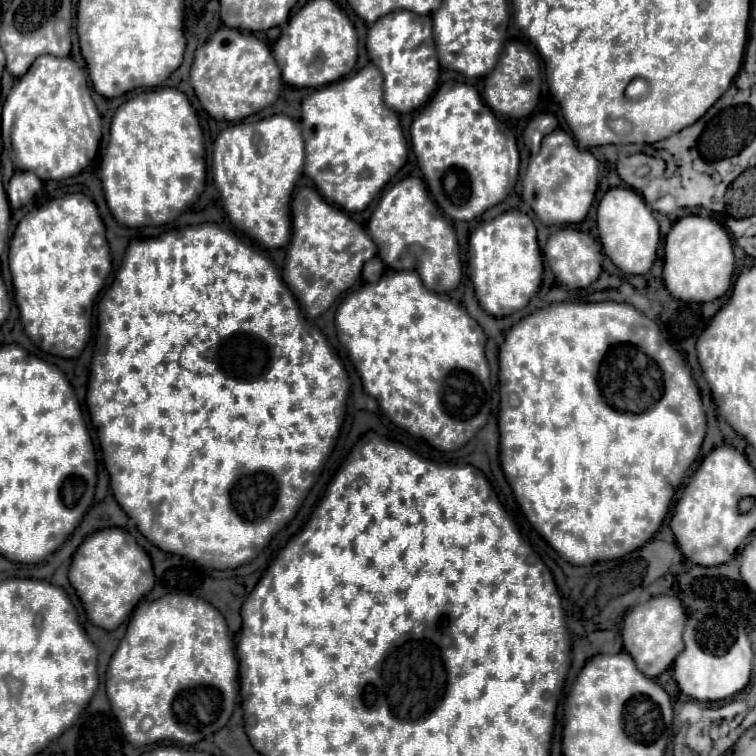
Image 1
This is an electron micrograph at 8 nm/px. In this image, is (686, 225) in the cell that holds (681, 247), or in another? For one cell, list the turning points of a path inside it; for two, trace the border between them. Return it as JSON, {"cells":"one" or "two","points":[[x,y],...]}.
{"cells":"one","points":[[686,246]]}

